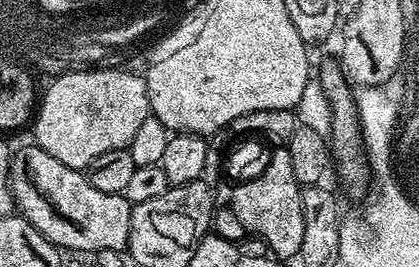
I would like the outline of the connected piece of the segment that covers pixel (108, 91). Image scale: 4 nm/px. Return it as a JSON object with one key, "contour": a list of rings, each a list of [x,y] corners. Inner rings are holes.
{"contour":[[[98,66],[94,69],[95,72],[66,72],[63,76],[58,76],[50,85],[46,88],[40,96],[40,103],[36,108],[36,115],[33,117],[32,125],[34,124],[34,136],[32,136],[33,143],[37,144],[38,147],[43,148],[48,154],[52,154],[52,158],[56,158],[60,162],[64,162],[64,166],[69,168],[76,168],[79,170],[89,169],[92,161],[97,158],[100,154],[108,154],[108,150],[120,150],[121,148],[129,148],[132,142],[133,136],[136,135],[136,129],[140,127],[144,118],[148,118],[152,115],[150,110],[150,99],[148,98],[148,90],[146,89],[145,79],[136,74],[128,74],[123,71],[121,67],[116,68],[100,68],[104,66]]]}

